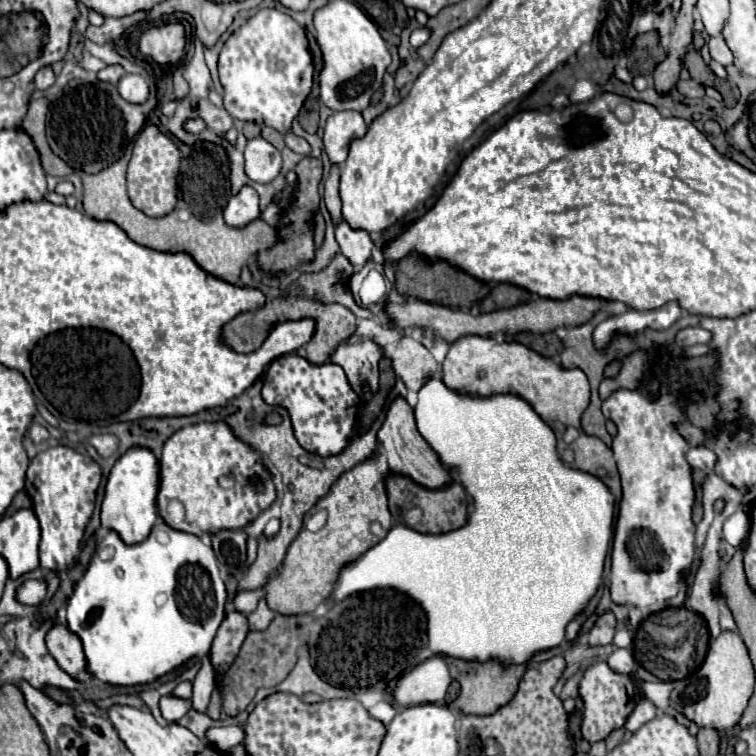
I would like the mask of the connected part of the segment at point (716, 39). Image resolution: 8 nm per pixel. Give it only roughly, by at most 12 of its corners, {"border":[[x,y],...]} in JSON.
{"border":[[712,36],[710,56],[722,66],[732,64],[732,52],[722,36]]}

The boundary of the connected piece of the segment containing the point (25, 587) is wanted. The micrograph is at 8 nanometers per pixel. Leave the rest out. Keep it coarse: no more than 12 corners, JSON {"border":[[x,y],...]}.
{"border":[[26,580],[16,590],[16,600],[38,606],[46,596],[46,584]]}

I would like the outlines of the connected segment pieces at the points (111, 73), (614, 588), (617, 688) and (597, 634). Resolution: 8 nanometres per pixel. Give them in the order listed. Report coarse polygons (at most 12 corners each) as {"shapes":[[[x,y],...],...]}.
{"shapes":[[[106,66],[98,72],[100,80],[118,84],[124,76],[122,66]],[[618,390],[602,412],[622,500],[610,598],[678,594],[696,552],[682,402]],[[596,662],[584,672],[582,736],[604,740],[638,702],[632,678]],[[608,612],[588,634],[590,646],[612,644],[616,620]]]}

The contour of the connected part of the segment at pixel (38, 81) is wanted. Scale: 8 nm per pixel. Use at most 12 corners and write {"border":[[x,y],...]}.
{"border":[[44,66],[34,76],[38,90],[48,90],[54,84],[52,66]]}

